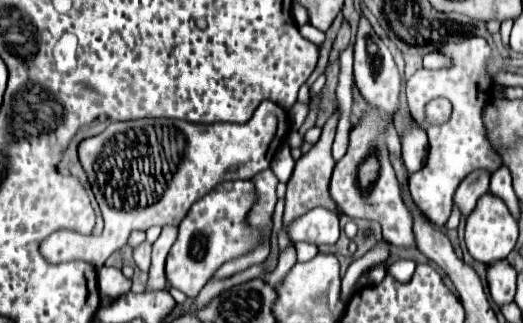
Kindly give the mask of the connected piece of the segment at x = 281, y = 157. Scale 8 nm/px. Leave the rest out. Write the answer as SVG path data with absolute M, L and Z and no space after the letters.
M284 143L278 151L276 151L276 157L272 159L272 171L276 173L276 177L282 181L282 183L288 183L290 175L292 175L292 169L294 169L296 161L292 159L290 155L290 147Z

